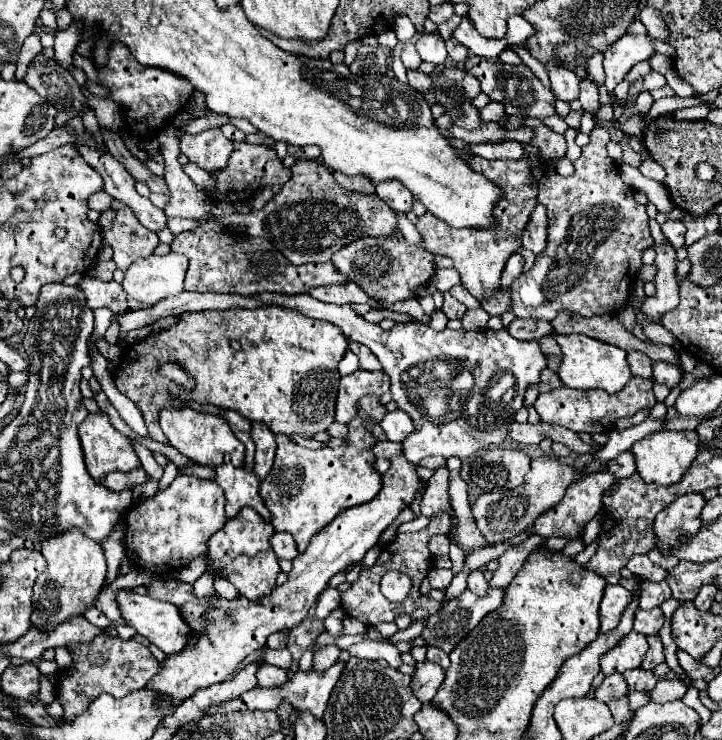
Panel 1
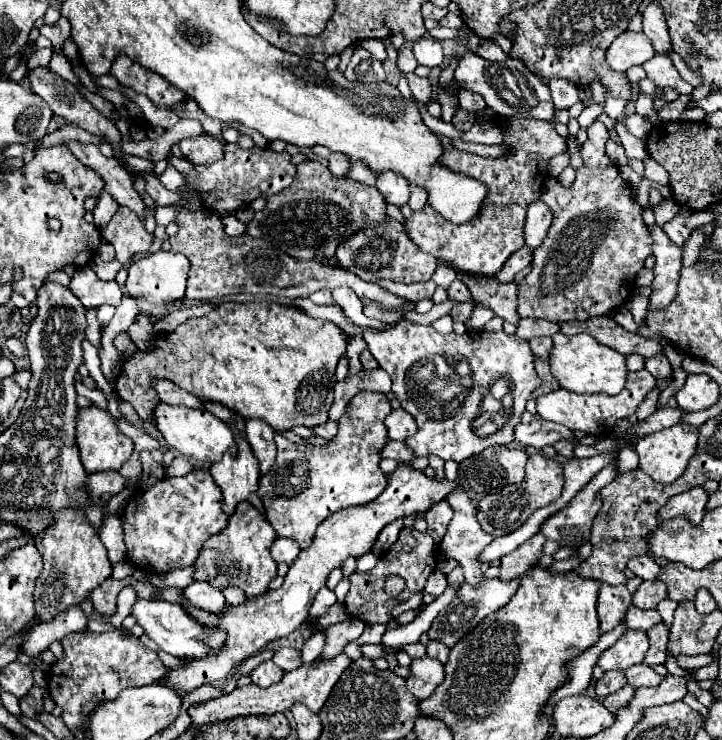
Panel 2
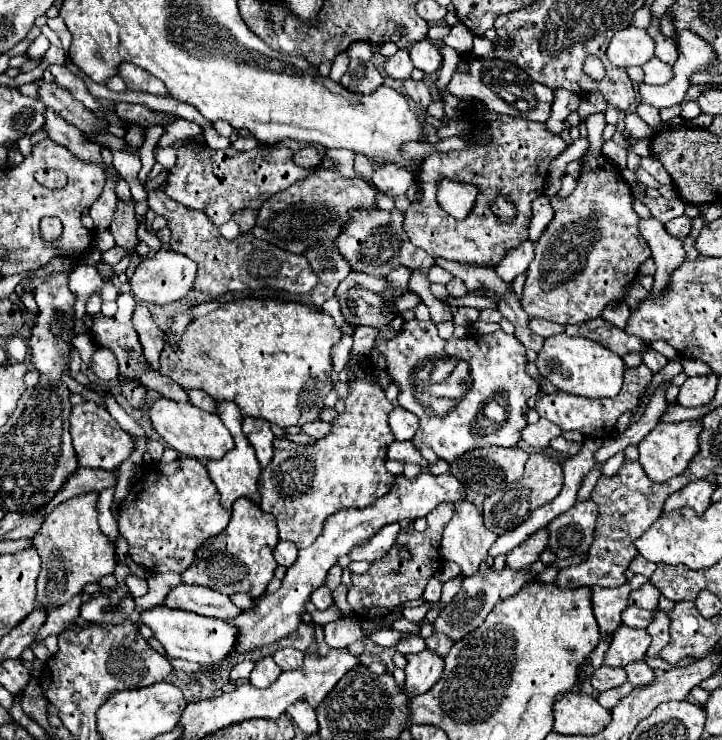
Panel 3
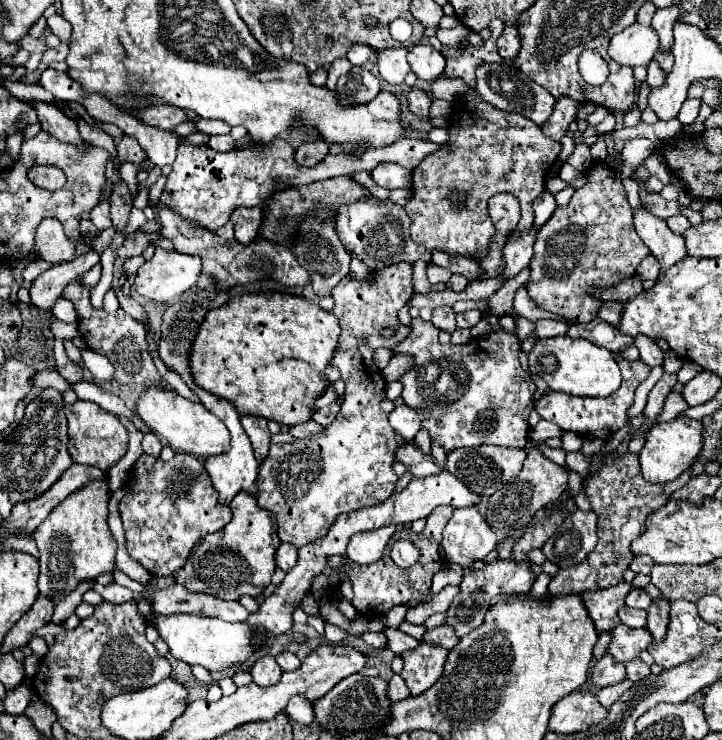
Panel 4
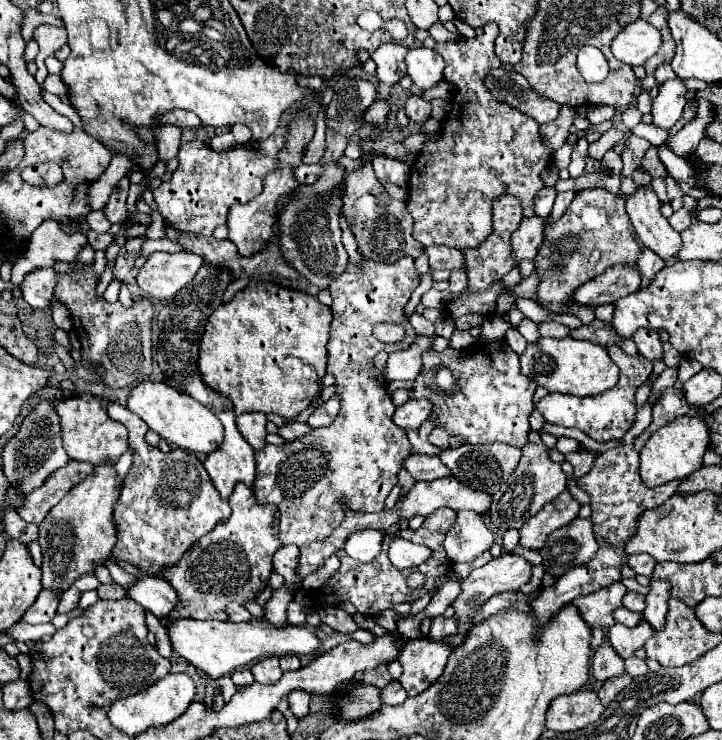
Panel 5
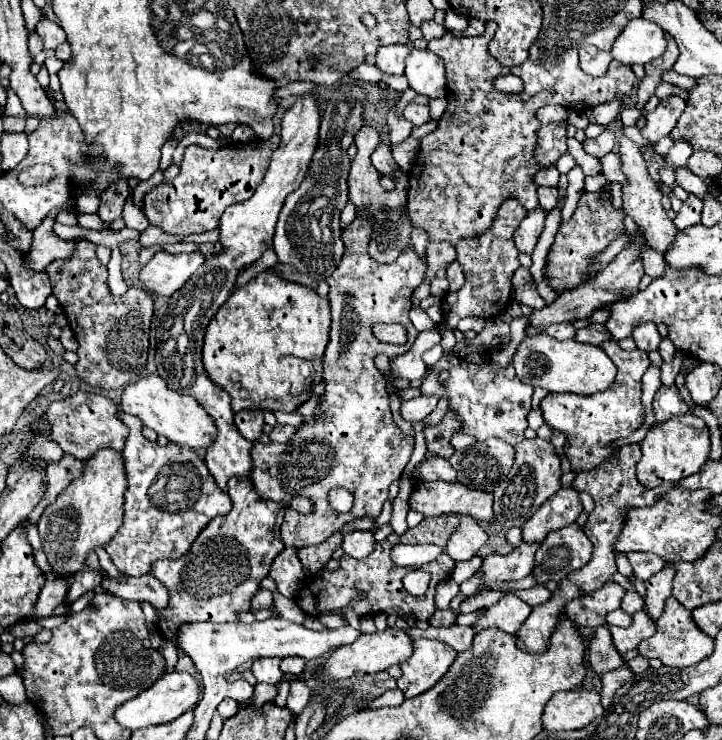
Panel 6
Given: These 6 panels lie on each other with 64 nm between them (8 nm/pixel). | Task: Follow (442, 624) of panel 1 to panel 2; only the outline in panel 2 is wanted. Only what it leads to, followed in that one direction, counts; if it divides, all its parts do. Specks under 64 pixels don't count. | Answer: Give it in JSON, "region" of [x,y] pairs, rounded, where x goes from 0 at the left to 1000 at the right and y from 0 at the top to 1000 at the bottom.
{"region":[[[670,781],[665,786],[665,795],[654,795],[648,789],[640,789],[634,805],[623,814],[623,819],[618,824],[612,824],[604,838],[598,841],[596,851],[593,851],[593,862],[596,865],[607,865],[612,868],[615,873],[626,876],[626,870],[632,870],[634,865],[640,865],[648,854],[654,854],[654,849],[668,838],[673,835],[679,827],[687,827],[690,822],[695,822],[698,816],[706,814],[706,808],[712,805],[715,795],[717,795],[717,786],[720,781],[712,781],[709,786],[695,786],[690,781]]]}

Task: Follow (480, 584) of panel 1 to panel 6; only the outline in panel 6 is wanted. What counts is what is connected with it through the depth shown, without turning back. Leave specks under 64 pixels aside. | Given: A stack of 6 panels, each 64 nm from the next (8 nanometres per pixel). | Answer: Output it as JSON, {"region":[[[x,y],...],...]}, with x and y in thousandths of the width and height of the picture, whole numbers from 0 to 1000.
{"region":[[[640,695],[634,714],[626,719],[626,724],[618,735],[618,746],[632,759],[634,757],[651,757],[673,735],[676,735],[676,722],[665,711],[665,705],[654,697]]]}

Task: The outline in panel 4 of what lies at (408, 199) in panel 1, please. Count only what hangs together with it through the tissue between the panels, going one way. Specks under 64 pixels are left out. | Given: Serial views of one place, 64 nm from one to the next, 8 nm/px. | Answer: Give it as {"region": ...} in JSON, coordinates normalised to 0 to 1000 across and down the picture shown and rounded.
{"region":[[[543,219],[524,222],[512,232],[512,238],[524,251],[529,251],[535,257],[548,257],[548,254],[568,257],[571,254],[571,235],[568,235],[568,230],[562,230],[554,222],[543,222]]]}

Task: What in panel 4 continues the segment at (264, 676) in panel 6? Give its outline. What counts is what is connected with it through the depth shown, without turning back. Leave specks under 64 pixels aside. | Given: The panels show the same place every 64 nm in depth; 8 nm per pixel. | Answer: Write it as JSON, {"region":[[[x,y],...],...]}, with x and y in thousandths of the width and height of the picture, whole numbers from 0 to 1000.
{"region":[[[371,884],[371,886],[366,886],[366,889],[360,889],[360,892],[352,895],[352,900],[346,903],[346,911],[349,911],[352,922],[366,930],[366,927],[382,924],[388,919],[388,914],[391,914],[391,905],[382,897],[380,886]]]}

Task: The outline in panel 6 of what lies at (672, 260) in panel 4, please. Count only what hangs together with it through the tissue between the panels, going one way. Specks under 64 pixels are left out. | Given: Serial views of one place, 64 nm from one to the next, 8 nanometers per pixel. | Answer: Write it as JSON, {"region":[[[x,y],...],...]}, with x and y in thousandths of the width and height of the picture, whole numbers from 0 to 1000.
{"region":[[[861,184],[856,189],[856,208],[861,214],[861,232],[867,235],[867,249],[861,249],[861,259],[864,259],[864,286],[881,300],[881,305],[889,311],[892,316],[892,324],[895,330],[914,341],[914,343],[922,343],[931,332],[934,332],[934,324],[936,324],[936,305],[931,303],[931,297],[922,292],[917,276],[914,276],[914,257],[909,251],[909,246],[898,238],[898,230],[895,230],[895,219],[886,208],[886,200],[870,189],[867,184]]]}

